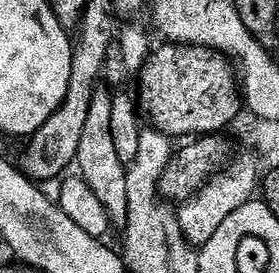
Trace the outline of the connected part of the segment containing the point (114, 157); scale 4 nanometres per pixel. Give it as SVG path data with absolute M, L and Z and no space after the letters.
M99 89L92 97L92 106L88 112L88 121L84 125L84 133L80 137L80 149L76 160L76 171L96 193L100 205L108 213L111 224L125 224L128 217L128 181L126 180L127 164L120 161L120 153L116 153L116 141L112 137L112 101L114 95Z

